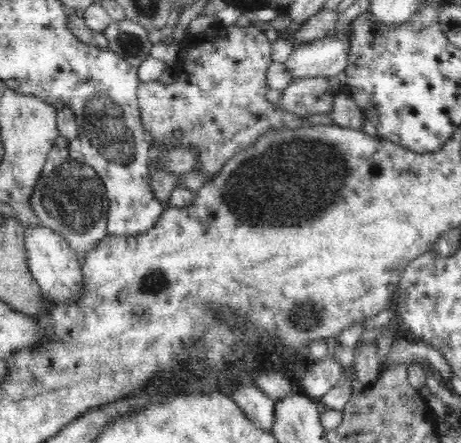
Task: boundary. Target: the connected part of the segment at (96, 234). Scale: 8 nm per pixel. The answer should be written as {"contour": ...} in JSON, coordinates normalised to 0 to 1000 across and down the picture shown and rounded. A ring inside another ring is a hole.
{"contour":[[[117,327],[106,339],[93,375],[93,391],[89,391],[87,404],[80,404],[80,413],[76,413],[76,424],[72,424],[61,449],[59,467],[74,476],[89,506],[137,530],[150,553],[176,576],[184,576],[189,567],[208,555],[217,540],[223,540],[234,528],[236,467],[226,445],[223,415],[200,377],[184,370],[184,357],[180,357],[180,348],[169,332],[128,332]]]}

